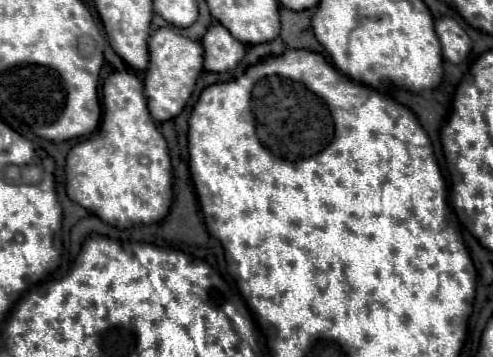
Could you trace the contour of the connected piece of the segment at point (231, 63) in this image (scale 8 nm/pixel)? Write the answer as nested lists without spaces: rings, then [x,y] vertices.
[[[214,22],[202,36],[204,68],[210,72],[224,72],[238,66],[246,46],[238,42],[222,24]]]

